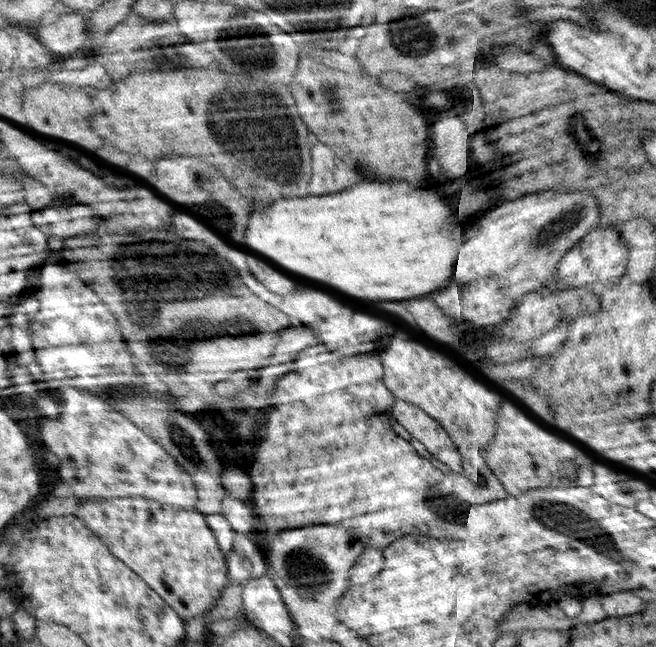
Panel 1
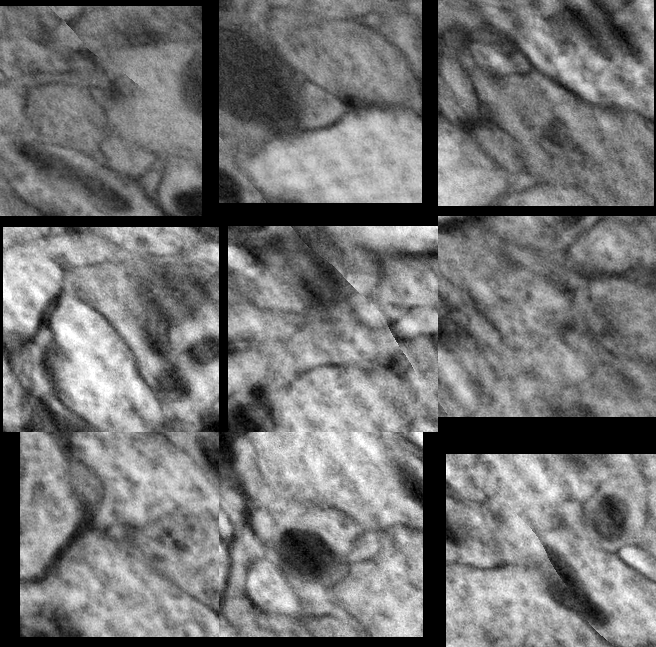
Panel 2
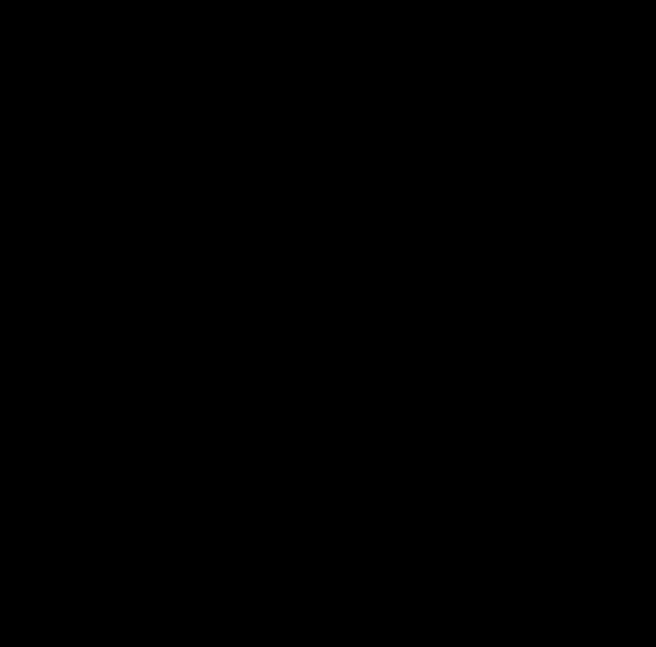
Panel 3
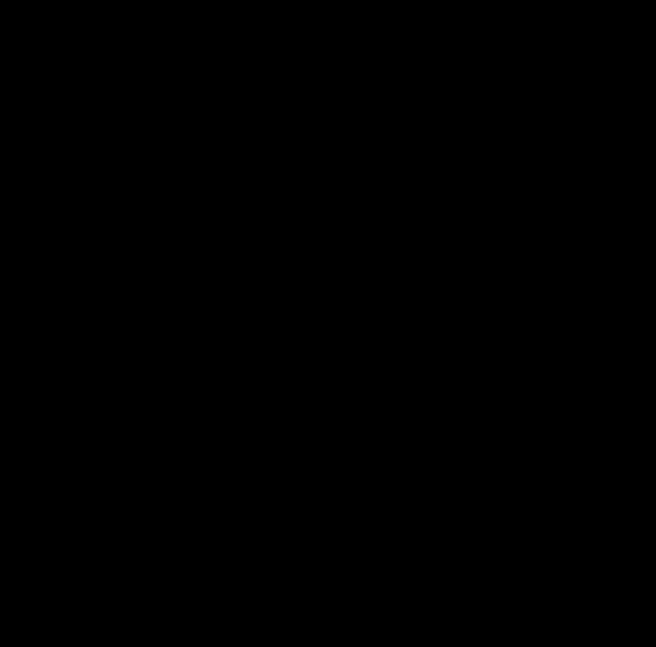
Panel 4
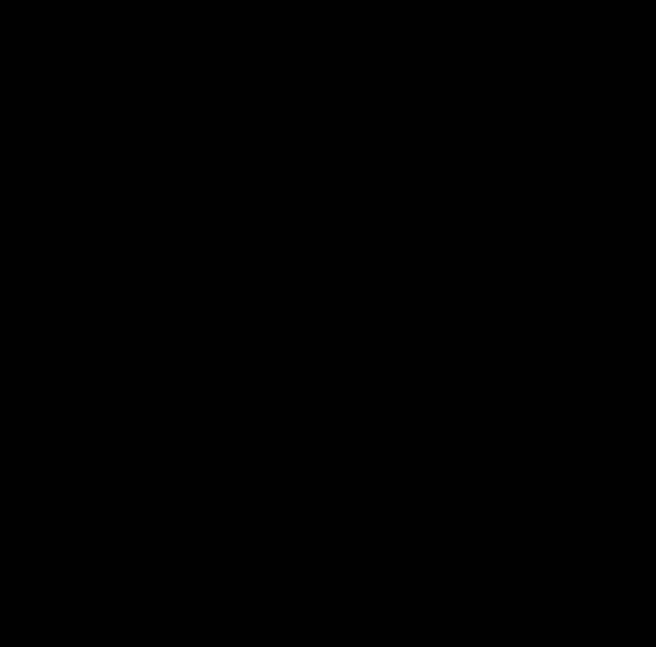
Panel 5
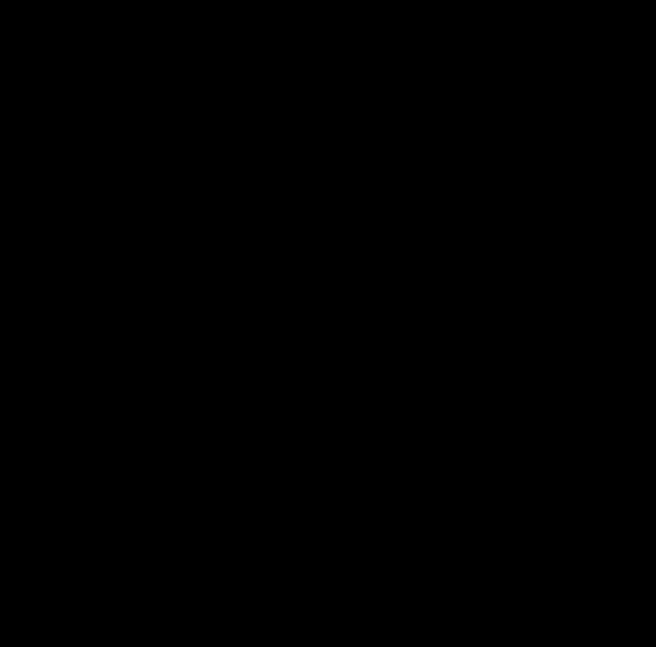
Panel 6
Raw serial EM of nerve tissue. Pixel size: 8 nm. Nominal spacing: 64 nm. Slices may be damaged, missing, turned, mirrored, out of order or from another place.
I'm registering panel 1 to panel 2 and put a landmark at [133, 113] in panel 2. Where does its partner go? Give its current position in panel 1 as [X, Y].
[134, 115]

